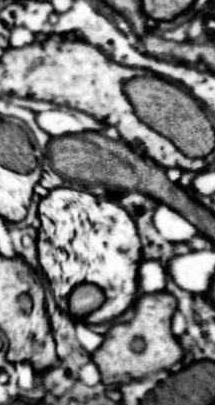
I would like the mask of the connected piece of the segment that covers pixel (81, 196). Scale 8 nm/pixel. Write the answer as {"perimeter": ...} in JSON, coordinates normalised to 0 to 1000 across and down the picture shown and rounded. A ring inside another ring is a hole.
{"perimeter":[[[270,462],[186,496],[177,536],[195,546],[177,565],[177,640],[270,758],[307,773],[335,714],[363,699],[437,699],[484,719],[493,743],[465,763],[391,783],[391,798],[493,798],[567,778],[633,733],[642,659],[660,644],[642,565],[595,521],[493,486],[335,462]]]}

